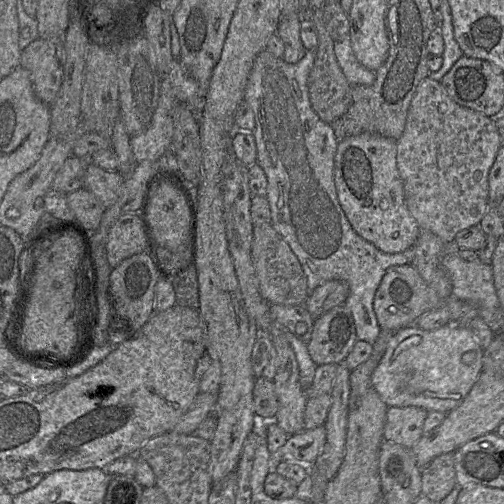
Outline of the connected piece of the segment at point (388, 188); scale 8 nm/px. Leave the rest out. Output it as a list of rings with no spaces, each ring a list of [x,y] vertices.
[[[365,132],[338,142],[334,182],[338,200],[354,231],[387,254],[411,249],[420,227],[410,214],[397,167],[397,141]]]

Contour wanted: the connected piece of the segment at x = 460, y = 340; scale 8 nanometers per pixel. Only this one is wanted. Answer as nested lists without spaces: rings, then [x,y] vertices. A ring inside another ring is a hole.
[[[413,324],[394,331],[393,334],[390,336],[390,340],[388,341],[385,352],[372,373],[371,387],[373,387],[376,390],[376,392],[379,394],[381,399],[388,407],[418,406],[426,409],[427,411],[441,411],[444,413],[448,413],[463,402],[463,400],[471,390],[472,386],[477,381],[482,370],[483,370],[483,349],[479,345],[472,330],[467,325],[447,324],[435,330],[424,330]],[[469,351],[476,352],[475,358],[473,359],[473,361],[465,363],[463,361],[463,355]]]

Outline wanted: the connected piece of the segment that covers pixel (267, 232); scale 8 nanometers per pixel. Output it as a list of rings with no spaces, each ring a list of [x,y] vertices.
[[[271,224],[254,227],[251,255],[260,293],[269,304],[305,305],[310,292],[302,266],[289,245]]]

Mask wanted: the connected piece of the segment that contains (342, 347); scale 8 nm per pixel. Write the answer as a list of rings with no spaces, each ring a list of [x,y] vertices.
[[[345,305],[315,318],[308,353],[316,365],[343,363],[358,340],[353,317]]]

